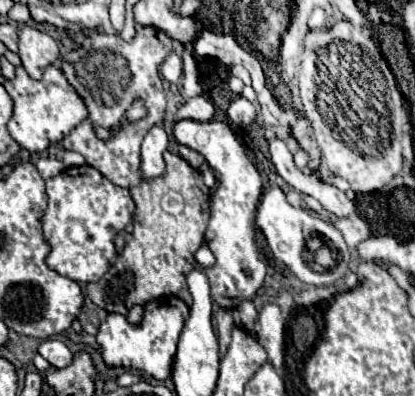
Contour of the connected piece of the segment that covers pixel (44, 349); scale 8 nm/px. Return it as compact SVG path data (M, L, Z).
M49 339L49 341L43 341L39 345L39 353L57 369L63 369L71 363L73 355L71 351L67 349L67 345L63 341L57 341L57 339Z

